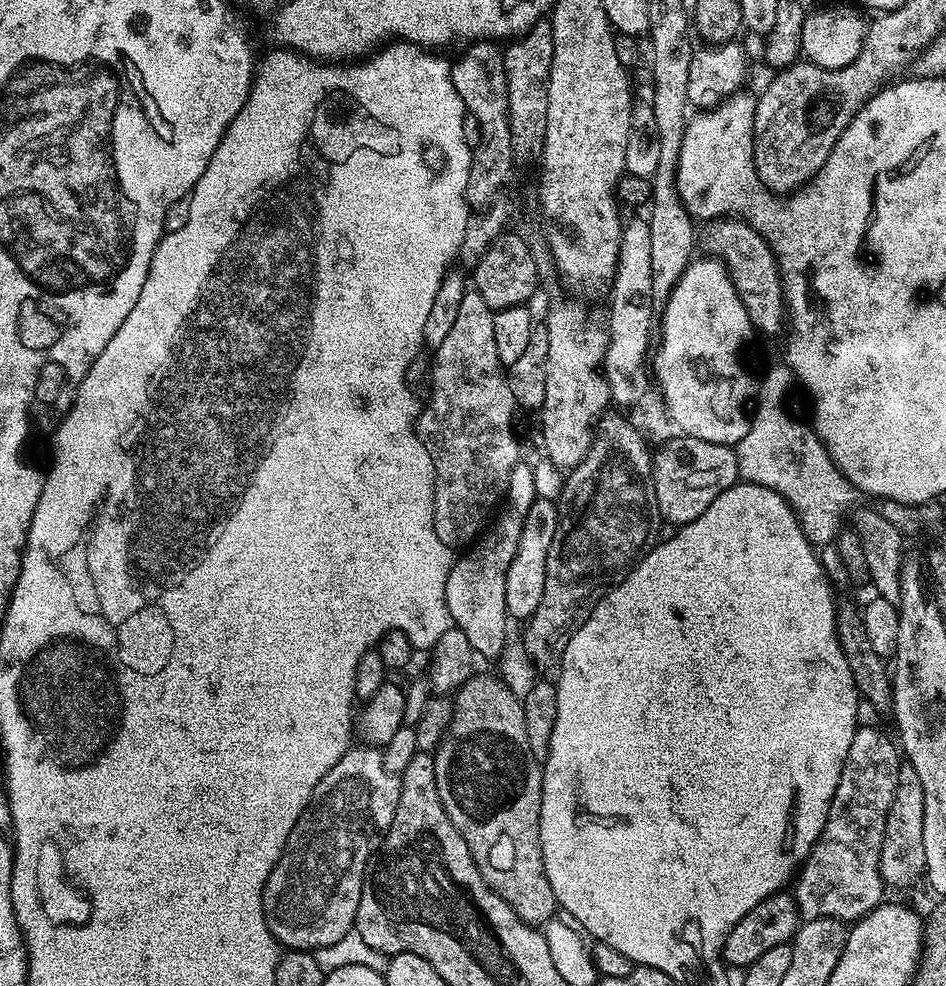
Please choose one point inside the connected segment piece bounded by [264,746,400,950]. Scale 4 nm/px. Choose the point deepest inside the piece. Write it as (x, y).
(311, 900)

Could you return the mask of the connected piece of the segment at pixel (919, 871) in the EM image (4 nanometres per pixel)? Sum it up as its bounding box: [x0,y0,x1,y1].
[880,762,926,889]

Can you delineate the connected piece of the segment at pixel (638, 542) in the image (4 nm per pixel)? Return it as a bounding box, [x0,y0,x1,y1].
[522,415,658,669]

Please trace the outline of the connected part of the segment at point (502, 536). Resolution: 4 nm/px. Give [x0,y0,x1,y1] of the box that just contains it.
[446,462,538,661]

